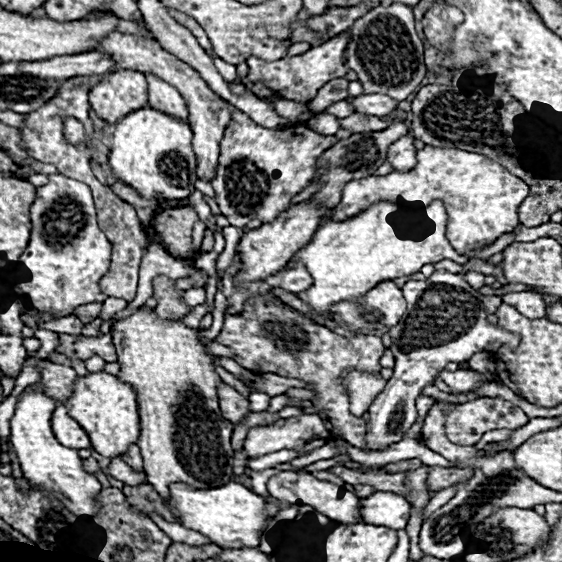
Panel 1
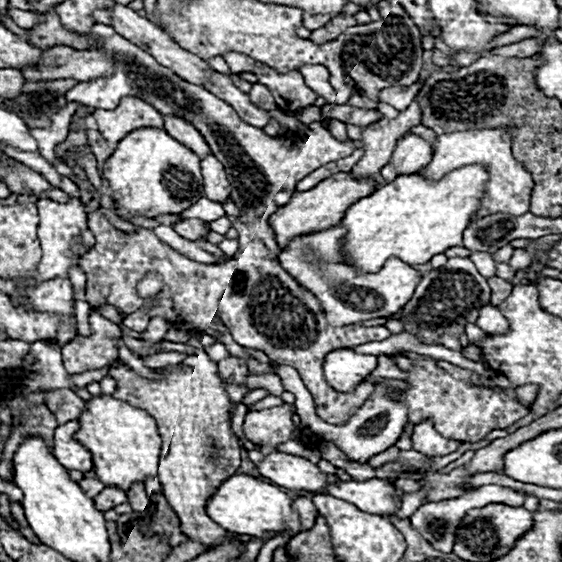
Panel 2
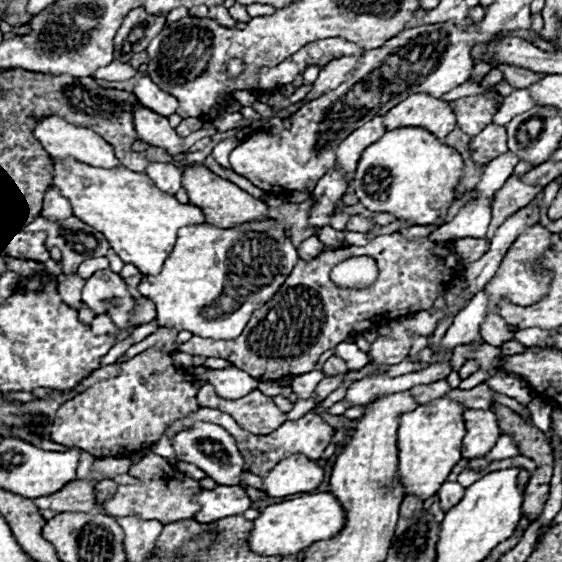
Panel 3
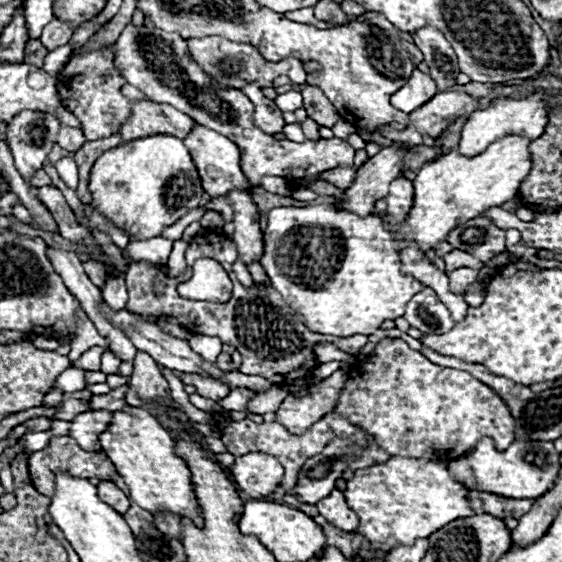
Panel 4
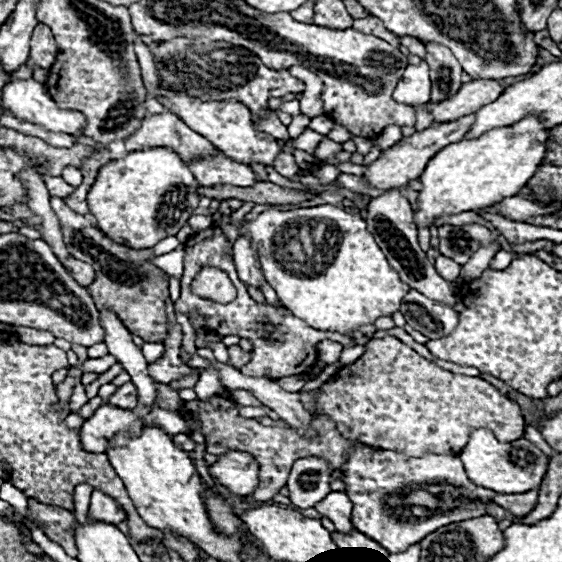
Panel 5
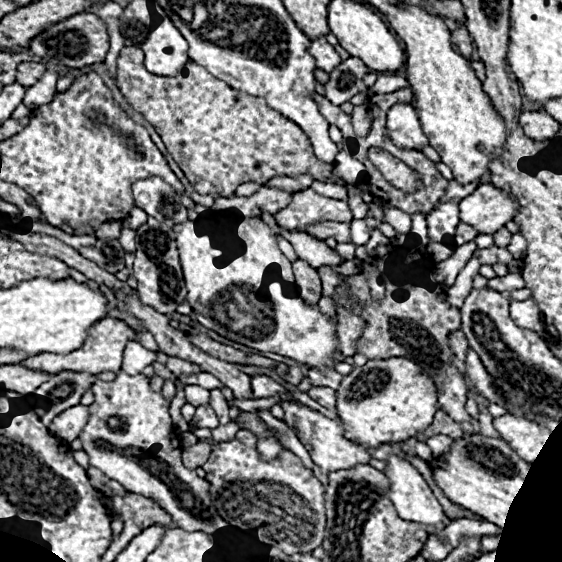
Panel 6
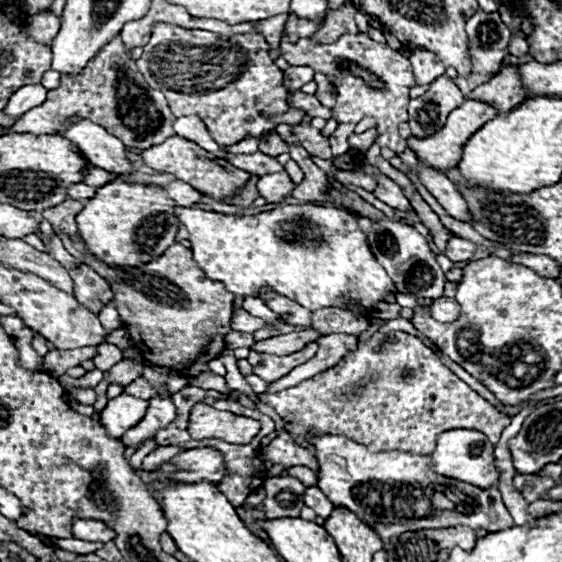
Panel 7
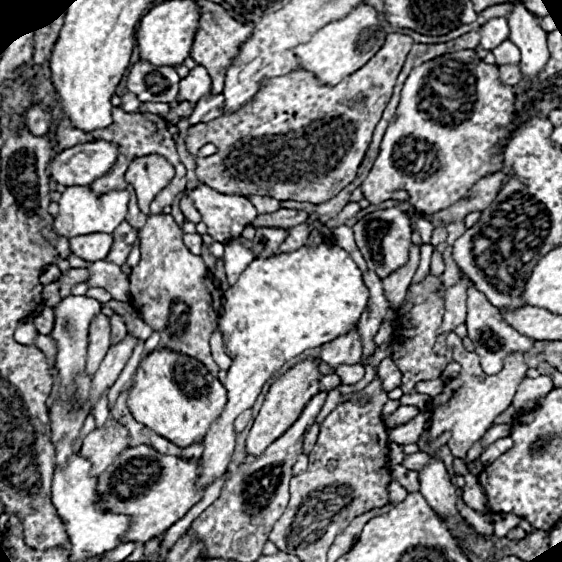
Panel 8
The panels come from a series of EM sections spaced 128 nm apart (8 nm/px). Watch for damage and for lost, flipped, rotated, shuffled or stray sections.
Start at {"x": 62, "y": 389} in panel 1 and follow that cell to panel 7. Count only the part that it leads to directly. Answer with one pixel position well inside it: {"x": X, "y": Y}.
{"x": 140, "y": 388}

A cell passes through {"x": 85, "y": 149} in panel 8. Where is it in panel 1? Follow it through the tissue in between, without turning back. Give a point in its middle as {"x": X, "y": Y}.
{"x": 297, "y": 490}

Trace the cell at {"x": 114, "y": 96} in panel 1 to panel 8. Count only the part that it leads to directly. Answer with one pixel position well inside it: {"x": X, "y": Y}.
{"x": 288, "y": 395}

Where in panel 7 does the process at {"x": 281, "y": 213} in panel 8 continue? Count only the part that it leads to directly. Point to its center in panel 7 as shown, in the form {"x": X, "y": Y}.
{"x": 281, "y": 345}

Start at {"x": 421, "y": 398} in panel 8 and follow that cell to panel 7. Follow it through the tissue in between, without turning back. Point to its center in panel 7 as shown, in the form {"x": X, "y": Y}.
{"x": 308, "y": 102}

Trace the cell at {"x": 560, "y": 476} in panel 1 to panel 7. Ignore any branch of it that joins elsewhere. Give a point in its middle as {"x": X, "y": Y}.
{"x": 466, "y": 456}

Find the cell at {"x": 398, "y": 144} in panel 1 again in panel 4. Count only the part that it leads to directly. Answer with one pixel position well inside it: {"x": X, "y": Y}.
{"x": 400, "y": 198}

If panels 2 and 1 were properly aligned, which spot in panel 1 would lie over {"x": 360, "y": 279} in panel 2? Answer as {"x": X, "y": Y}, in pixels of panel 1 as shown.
{"x": 354, "y": 295}

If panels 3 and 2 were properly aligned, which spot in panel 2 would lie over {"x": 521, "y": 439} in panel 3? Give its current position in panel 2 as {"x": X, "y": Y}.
{"x": 35, "y": 450}

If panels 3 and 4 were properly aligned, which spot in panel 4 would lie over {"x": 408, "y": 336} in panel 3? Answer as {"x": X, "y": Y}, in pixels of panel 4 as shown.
{"x": 149, "y": 339}

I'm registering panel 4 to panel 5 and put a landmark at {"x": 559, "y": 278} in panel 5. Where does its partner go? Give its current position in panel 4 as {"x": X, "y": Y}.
{"x": 560, "y": 271}

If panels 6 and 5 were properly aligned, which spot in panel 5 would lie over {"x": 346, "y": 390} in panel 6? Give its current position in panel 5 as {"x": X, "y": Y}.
{"x": 180, "y": 205}

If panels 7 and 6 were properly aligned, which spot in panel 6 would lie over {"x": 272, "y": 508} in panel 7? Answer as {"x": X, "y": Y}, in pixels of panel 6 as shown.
{"x": 372, "y": 69}

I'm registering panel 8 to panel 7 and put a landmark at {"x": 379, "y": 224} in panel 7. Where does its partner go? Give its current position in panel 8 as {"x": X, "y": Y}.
{"x": 390, "y": 284}

